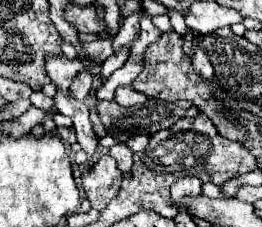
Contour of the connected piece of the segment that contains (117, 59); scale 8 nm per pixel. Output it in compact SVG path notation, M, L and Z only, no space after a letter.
M123 49L123 51L119 51L119 53L113 53L113 55L103 63L103 67L101 67L103 79L109 79L109 75L111 75L115 69L123 67L123 63L127 61L127 57L129 57L129 51L127 51L127 49Z

